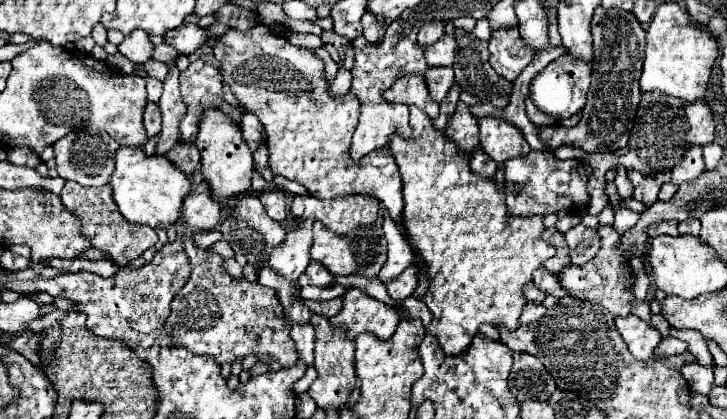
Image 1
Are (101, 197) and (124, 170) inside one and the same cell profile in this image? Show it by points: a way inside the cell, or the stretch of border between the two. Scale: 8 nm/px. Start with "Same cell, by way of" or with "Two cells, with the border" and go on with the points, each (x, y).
Two cells, with the border (108, 184), (112, 191), (114, 204), (117, 204), (121, 215), (129, 223), (154, 228)

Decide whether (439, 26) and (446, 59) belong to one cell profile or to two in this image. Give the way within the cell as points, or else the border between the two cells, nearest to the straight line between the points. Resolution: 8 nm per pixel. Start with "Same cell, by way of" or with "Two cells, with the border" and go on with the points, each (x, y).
Two cells, with the border (424, 48), (429, 47), (429, 45), (434, 45), (443, 35), (446, 34)

